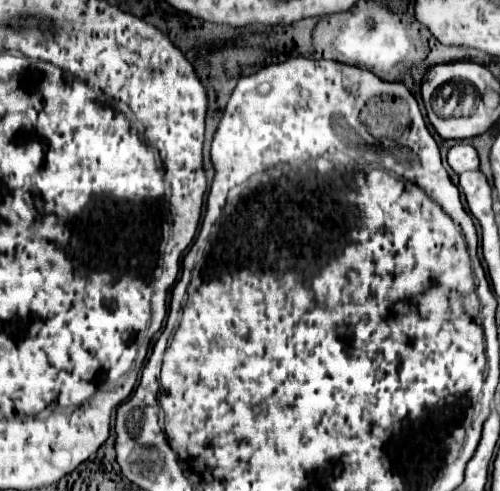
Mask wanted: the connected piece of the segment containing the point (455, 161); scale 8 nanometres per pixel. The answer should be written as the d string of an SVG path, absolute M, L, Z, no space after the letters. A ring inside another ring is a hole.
M458 142L456 146L450 148L448 152L448 164L456 174L462 174L466 170L478 170L480 160L478 160L478 152L474 150L472 144L468 142Z

